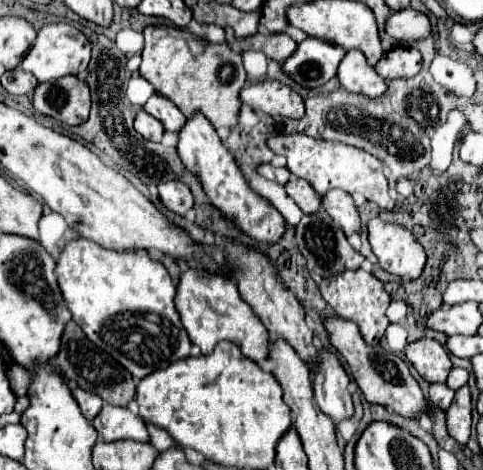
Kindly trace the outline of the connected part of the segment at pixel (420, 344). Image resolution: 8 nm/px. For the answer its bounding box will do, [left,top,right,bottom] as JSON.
[405,339,453,383]

